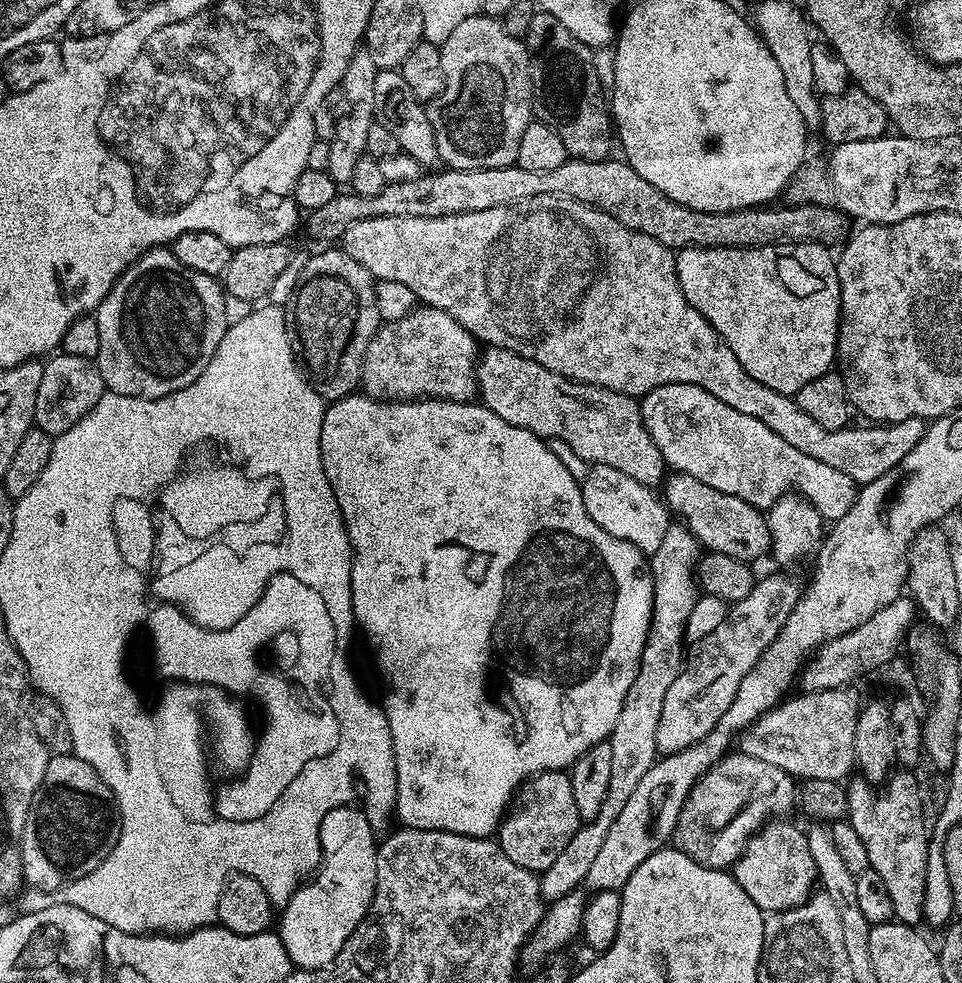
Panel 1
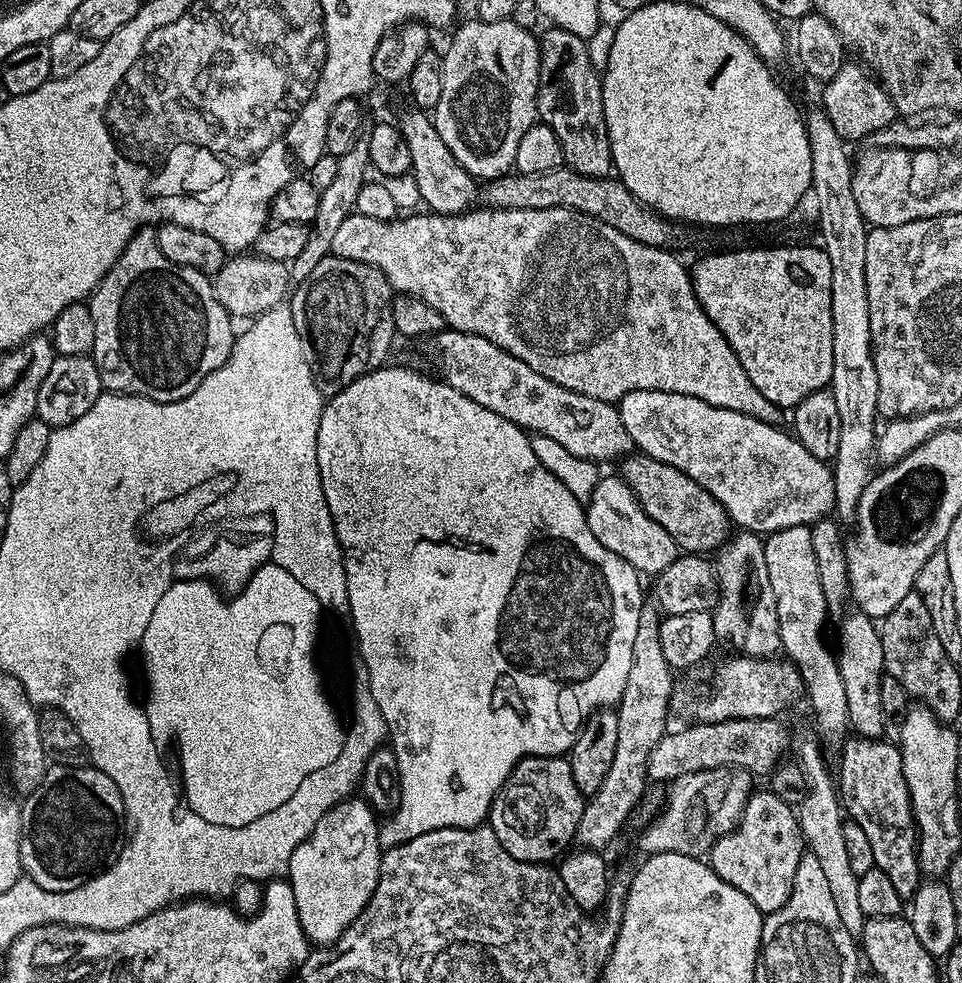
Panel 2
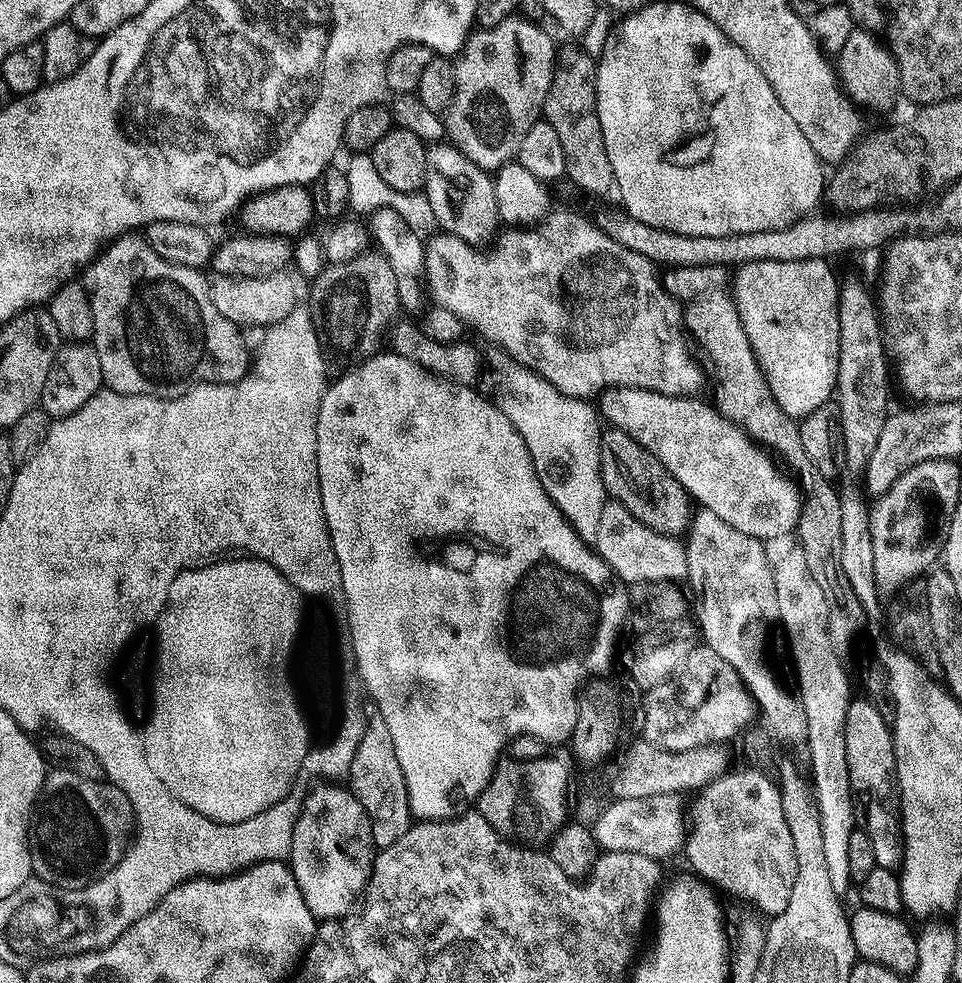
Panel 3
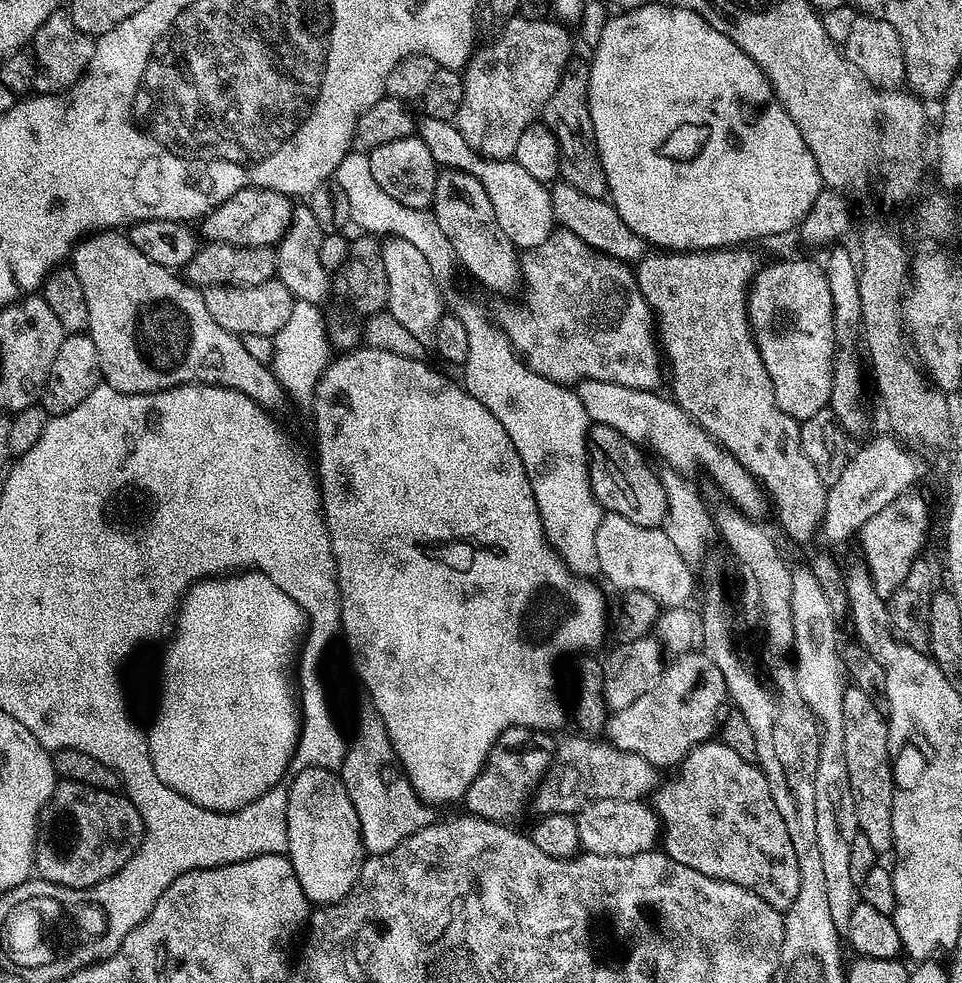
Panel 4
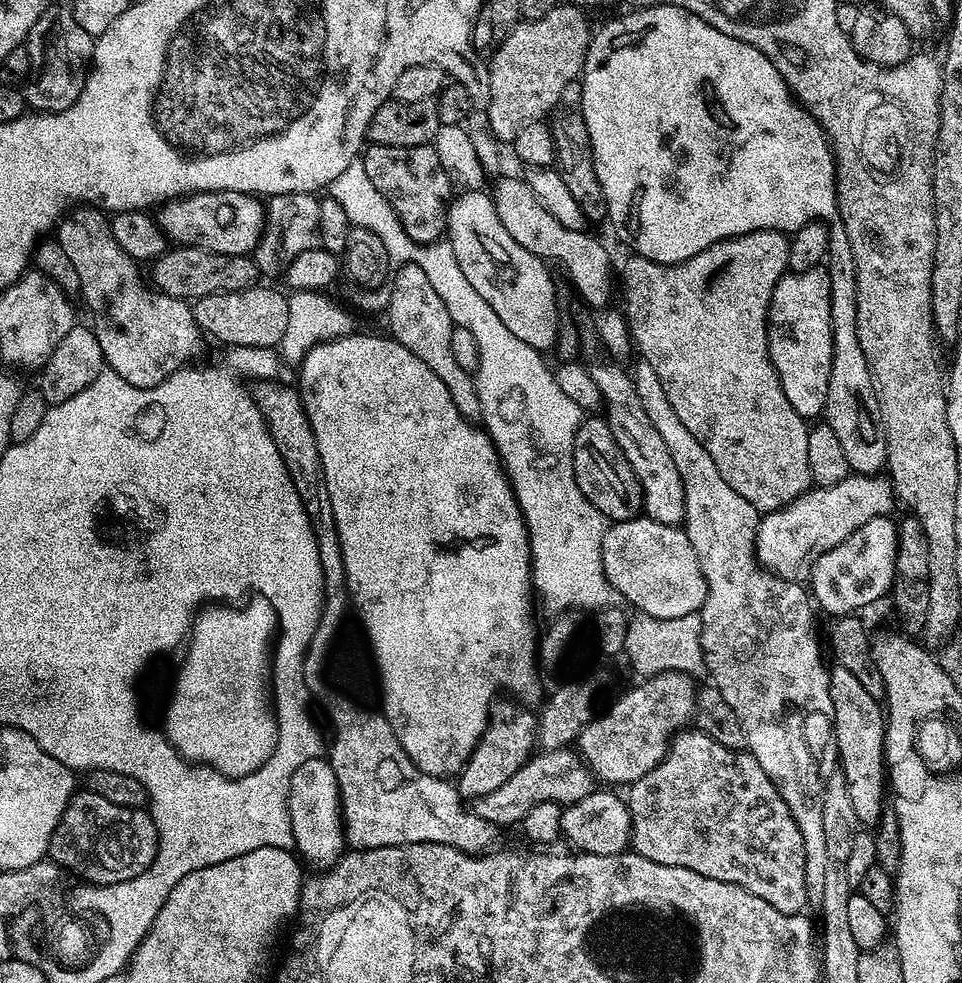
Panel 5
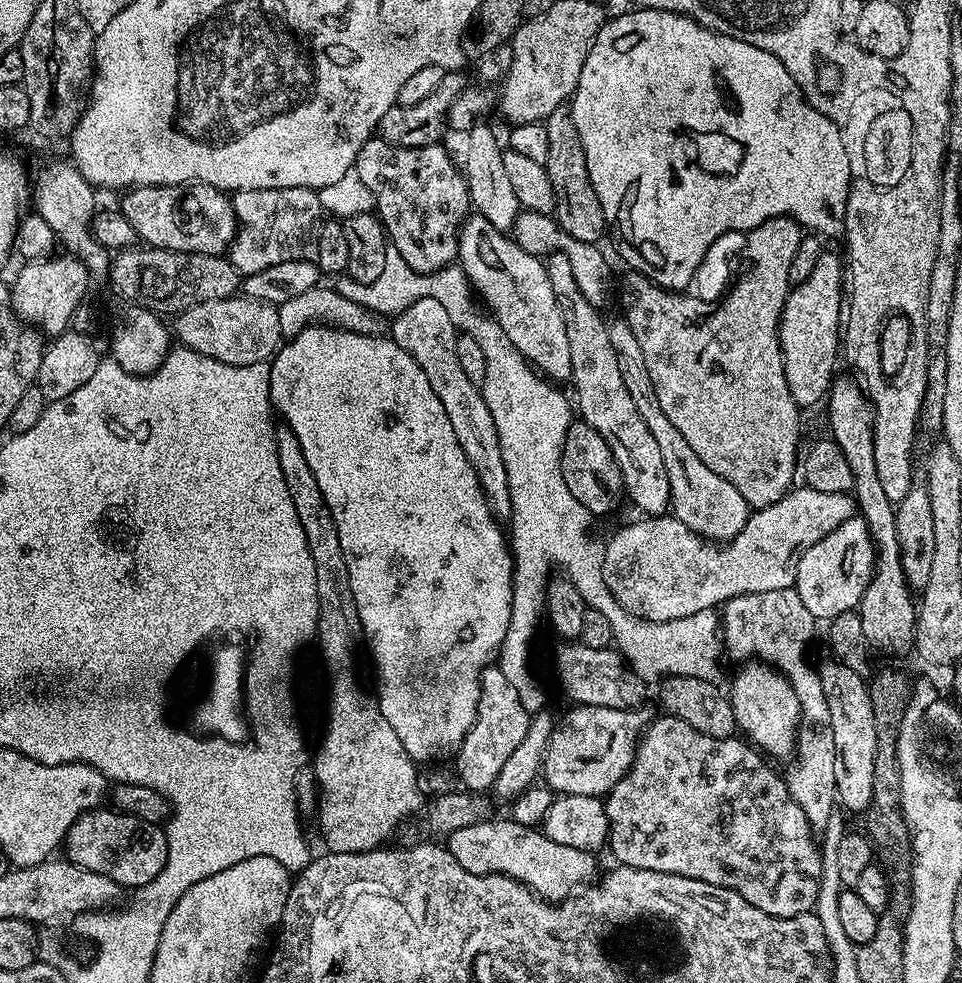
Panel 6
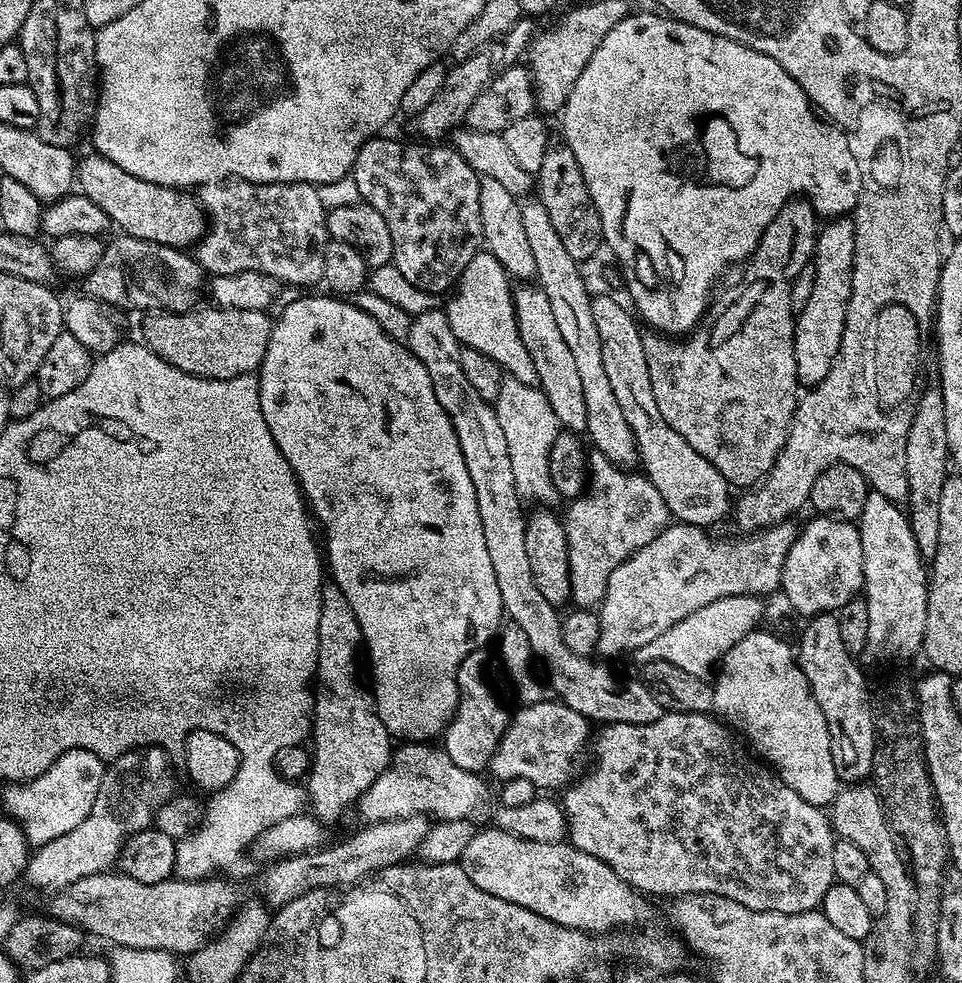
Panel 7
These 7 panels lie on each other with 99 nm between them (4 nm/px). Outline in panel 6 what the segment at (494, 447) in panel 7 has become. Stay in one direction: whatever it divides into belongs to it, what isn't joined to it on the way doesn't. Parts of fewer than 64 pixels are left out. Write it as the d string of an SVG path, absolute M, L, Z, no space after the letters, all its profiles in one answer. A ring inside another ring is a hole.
M425 296L420 300L411 301L403 310L397 311L390 324L392 341L402 346L402 350L406 350L406 354L410 354L410 358L414 358L418 366L422 366L434 394L442 403L463 453L474 466L480 487L488 497L493 513L497 517L508 518L512 515L512 503L510 486L506 482L506 466L502 462L502 450L498 446L498 430L494 430L494 418L490 418L490 406L486 406L481 387L471 382L458 363L457 335L458 329L454 322L450 322L446 306ZM560 642L556 648L556 672L566 695L577 705L639 708L645 703L646 681L628 667L624 657L612 648L590 650L579 642Z

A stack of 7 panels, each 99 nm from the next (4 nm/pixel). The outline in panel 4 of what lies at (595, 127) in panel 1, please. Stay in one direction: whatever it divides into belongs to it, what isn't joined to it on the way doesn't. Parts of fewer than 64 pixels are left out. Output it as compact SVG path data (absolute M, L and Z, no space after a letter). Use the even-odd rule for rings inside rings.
M573 58L562 70L562 78L550 94L550 102L546 102L542 113L542 122L558 138L560 147L560 176L563 183L582 190L582 194L590 194L601 198L608 196L606 170L602 170L602 158L598 154L598 146L594 138L594 122L590 118L590 64L587 59Z

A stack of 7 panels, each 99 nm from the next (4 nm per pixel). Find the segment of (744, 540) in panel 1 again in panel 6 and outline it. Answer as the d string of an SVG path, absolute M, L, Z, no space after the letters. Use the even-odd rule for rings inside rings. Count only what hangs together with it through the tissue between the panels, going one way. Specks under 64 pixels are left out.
M579 418L573 419L566 430L566 442L562 442L562 478L566 478L570 494L574 494L574 498L578 498L578 502L582 502L593 517L600 518L614 511L620 496L622 500L618 462L614 462L612 451L606 446L602 434Z

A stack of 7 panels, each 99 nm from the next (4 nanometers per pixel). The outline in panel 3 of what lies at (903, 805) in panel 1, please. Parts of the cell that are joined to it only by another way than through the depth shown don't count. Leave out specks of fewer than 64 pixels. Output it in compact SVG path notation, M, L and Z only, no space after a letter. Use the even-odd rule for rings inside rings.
M867 698L853 699L846 710L846 766L850 774L850 794L858 827L870 838L870 846L874 850L877 868L899 869L904 862L904 835L900 825L900 801L898 789L894 783L896 767L896 751L892 741L892 728L884 721L881 709Z

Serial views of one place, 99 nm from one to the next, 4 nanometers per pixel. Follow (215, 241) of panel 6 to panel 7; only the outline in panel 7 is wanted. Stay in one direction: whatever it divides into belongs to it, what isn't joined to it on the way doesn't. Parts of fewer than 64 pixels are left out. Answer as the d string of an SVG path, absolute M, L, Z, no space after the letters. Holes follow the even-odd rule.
M99 154L91 155L77 163L76 184L83 196L90 198L90 202L94 202L94 206L102 206L109 221L115 227L117 224L123 235L158 242L181 250L191 249L200 243L200 239L204 237L206 231L206 213L204 207L200 205L199 199L191 191L167 188L161 184L146 182L142 178L134 178L134 174L126 174L126 170L122 170L122 166L114 166L114 162L110 162L110 158Z

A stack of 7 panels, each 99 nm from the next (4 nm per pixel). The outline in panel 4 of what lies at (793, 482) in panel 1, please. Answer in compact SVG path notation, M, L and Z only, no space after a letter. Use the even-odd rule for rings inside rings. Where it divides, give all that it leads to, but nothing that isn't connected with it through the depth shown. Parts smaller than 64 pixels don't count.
M597 379L581 380L576 386L576 393L591 423L610 426L627 440L641 446L648 444L658 452L663 463L684 475L704 469L729 496L733 507L752 519L761 519L766 510L769 511L767 493L757 480L674 400L666 396L662 398L661 393L655 391L639 391L637 388Z

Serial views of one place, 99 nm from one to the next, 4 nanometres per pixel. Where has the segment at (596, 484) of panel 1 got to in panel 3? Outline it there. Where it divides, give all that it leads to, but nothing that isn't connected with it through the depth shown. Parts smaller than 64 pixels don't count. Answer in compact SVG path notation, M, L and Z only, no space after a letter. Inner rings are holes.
M614 498L602 506L602 518L598 521L594 547L597 554L611 566L613 573L628 586L659 580L680 582L688 575L685 545L675 536L650 530L650 526L638 522L638 518L634 518L634 514L630 514L630 510L626 510L626 506Z

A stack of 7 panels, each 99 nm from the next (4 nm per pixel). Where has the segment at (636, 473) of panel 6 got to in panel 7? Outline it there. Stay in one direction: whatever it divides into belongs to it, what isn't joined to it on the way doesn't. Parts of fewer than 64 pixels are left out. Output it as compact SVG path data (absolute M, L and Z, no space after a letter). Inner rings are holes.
M539 199L523 201L520 208L526 238L529 239L535 260L537 285L546 294L550 306L553 307L558 330L561 331L566 346L570 348L582 381L582 394L586 397L587 439L590 444L592 439L591 447L601 452L611 464L617 464L625 470L635 469L640 464L636 439L630 430L630 422L626 422L626 414L622 414L622 406L618 406L618 398L614 398L614 390L611 389L610 381L606 378L606 370L603 369L601 338L594 323L592 294L591 291L588 292L580 270L581 265L567 253L567 249L554 231L554 226L551 225L546 208Z

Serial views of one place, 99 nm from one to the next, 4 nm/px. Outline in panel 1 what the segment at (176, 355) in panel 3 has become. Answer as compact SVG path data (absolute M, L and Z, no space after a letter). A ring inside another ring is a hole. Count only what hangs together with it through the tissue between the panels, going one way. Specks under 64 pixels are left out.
M157 246L148 252L143 252L114 282L110 294L106 294L106 298L96 307L94 313L98 322L98 338L100 339L98 354L94 363L102 374L102 382L105 389L123 396L133 396L143 400L157 400L163 396L174 394L178 390L182 390L194 383L202 374L202 370L206 370L210 358L214 358L214 350L218 350L219 343L222 342L222 338L228 329L224 305L225 295L221 281L217 277L198 274L198 270L190 270L190 266L182 266L182 262L178 262L178 258L174 258L171 247Z

